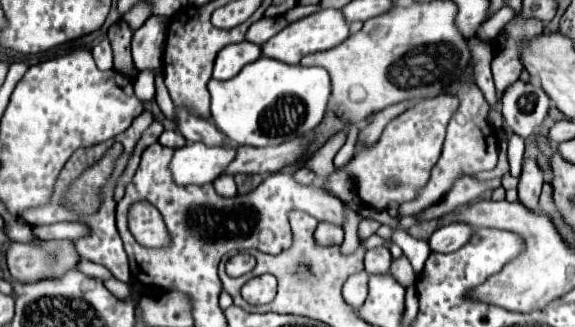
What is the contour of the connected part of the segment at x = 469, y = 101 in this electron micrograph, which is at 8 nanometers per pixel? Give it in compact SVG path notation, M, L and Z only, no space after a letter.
M458 82L452 84L450 92L454 92L458 96L460 106L448 124L448 134L446 134L442 156L436 162L436 166L432 168L432 176L430 176L430 182L426 184L426 188L422 188L418 192L416 200L402 204L398 218L406 216L406 214L416 214L416 212L428 208L430 204L436 204L450 190L450 186L454 184L458 174L462 174L462 172L474 174L474 172L482 172L482 170L492 170L498 164L498 136L495 129L486 122L490 104L486 102L484 94L480 92L480 88L476 84L458 84Z

